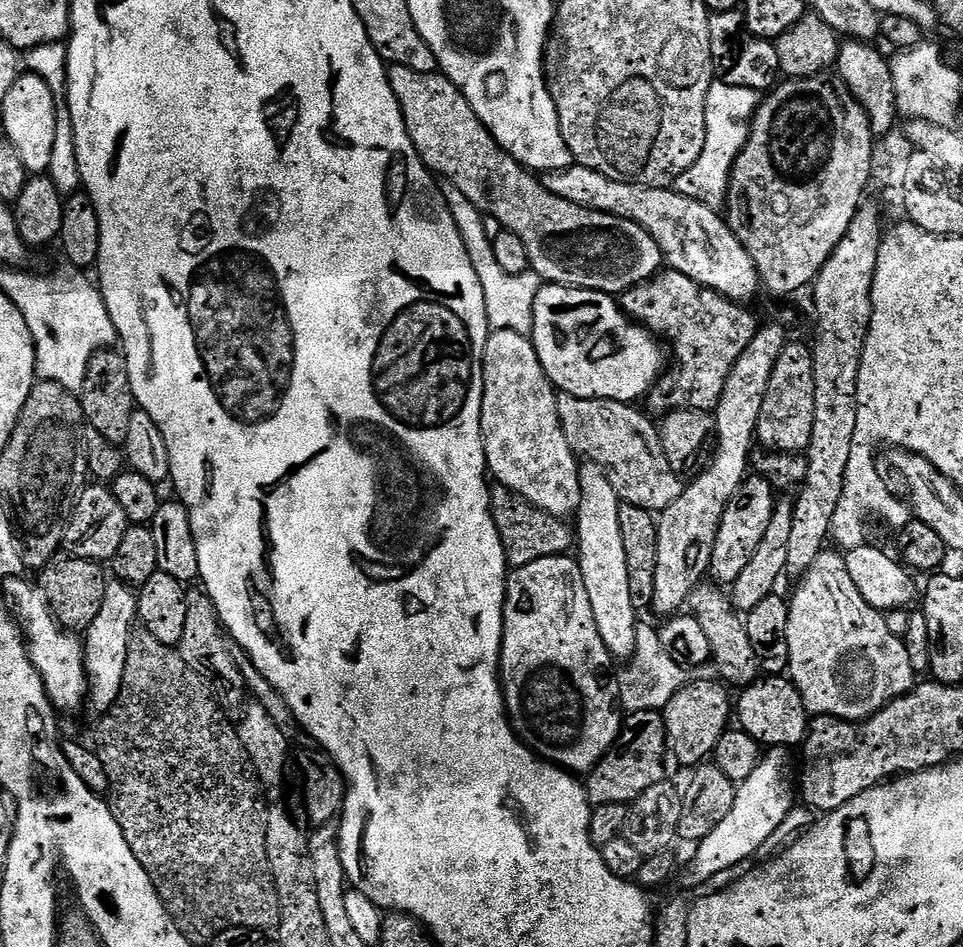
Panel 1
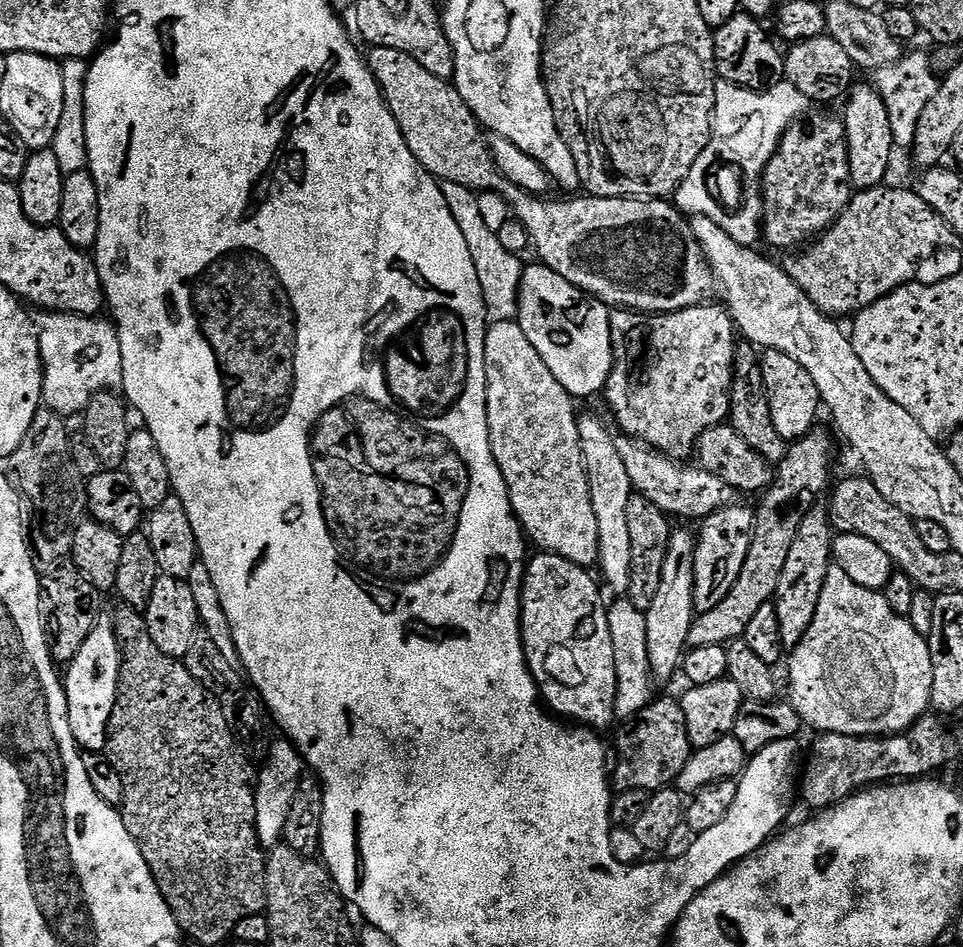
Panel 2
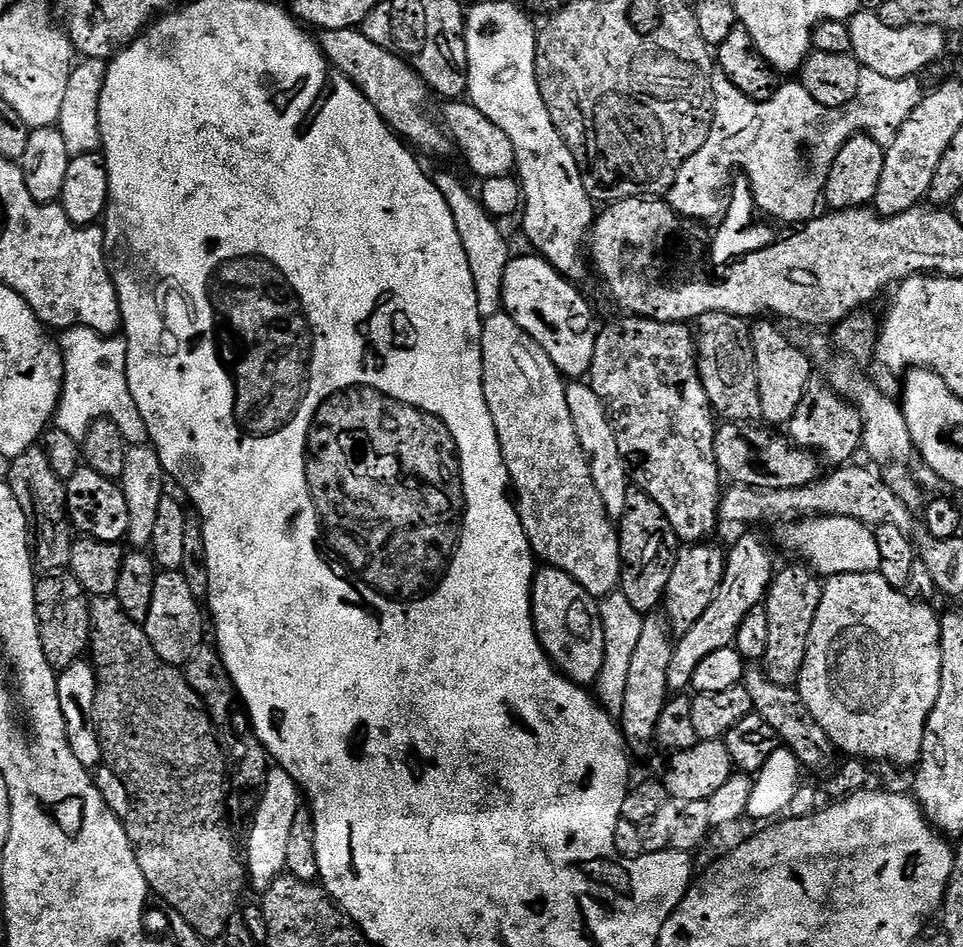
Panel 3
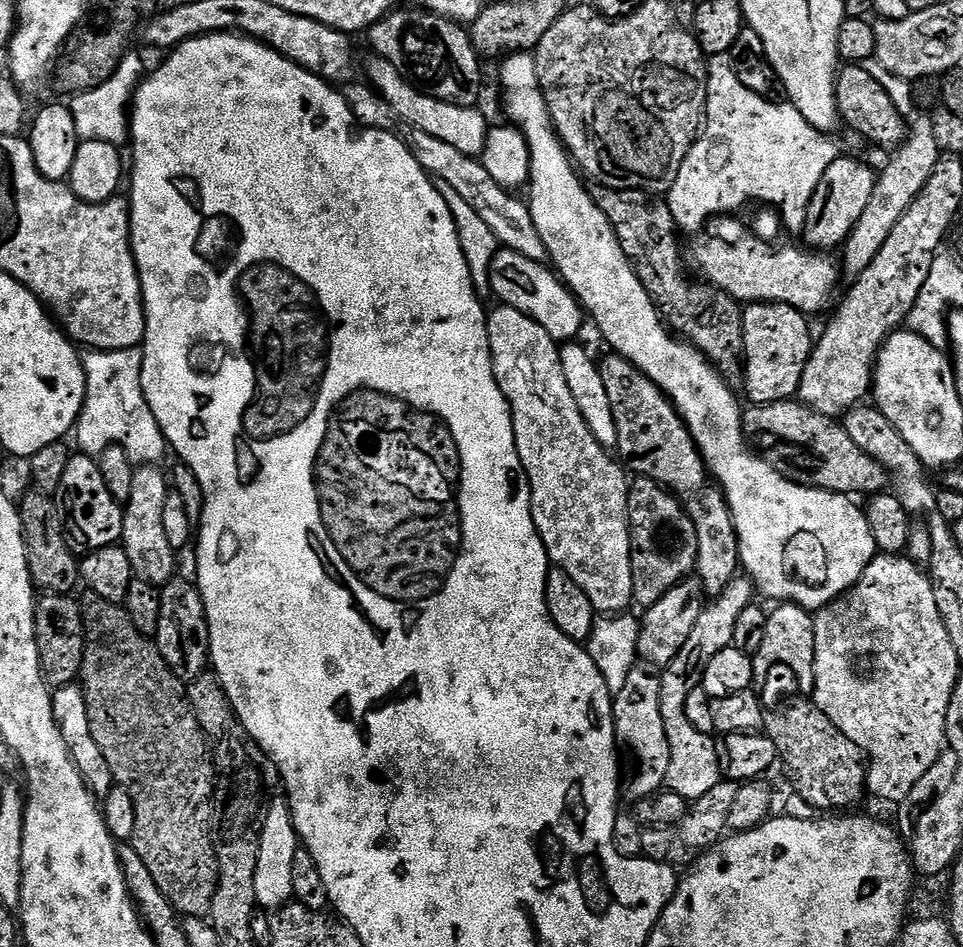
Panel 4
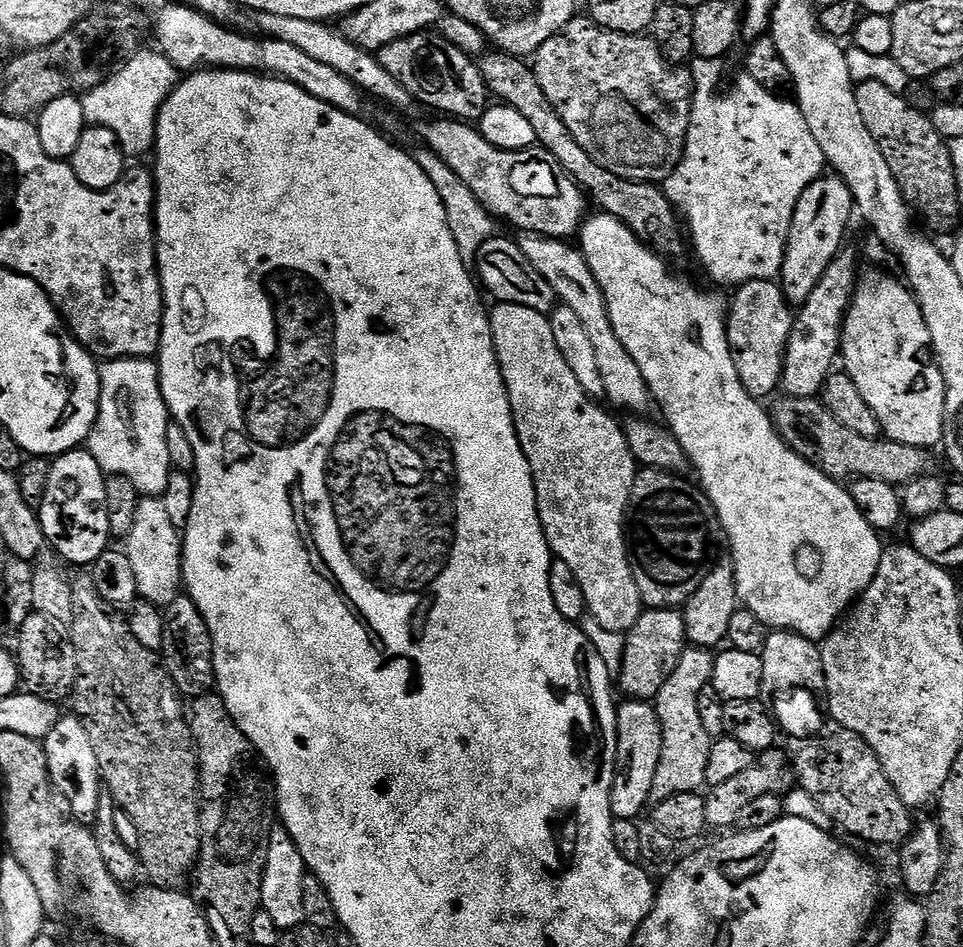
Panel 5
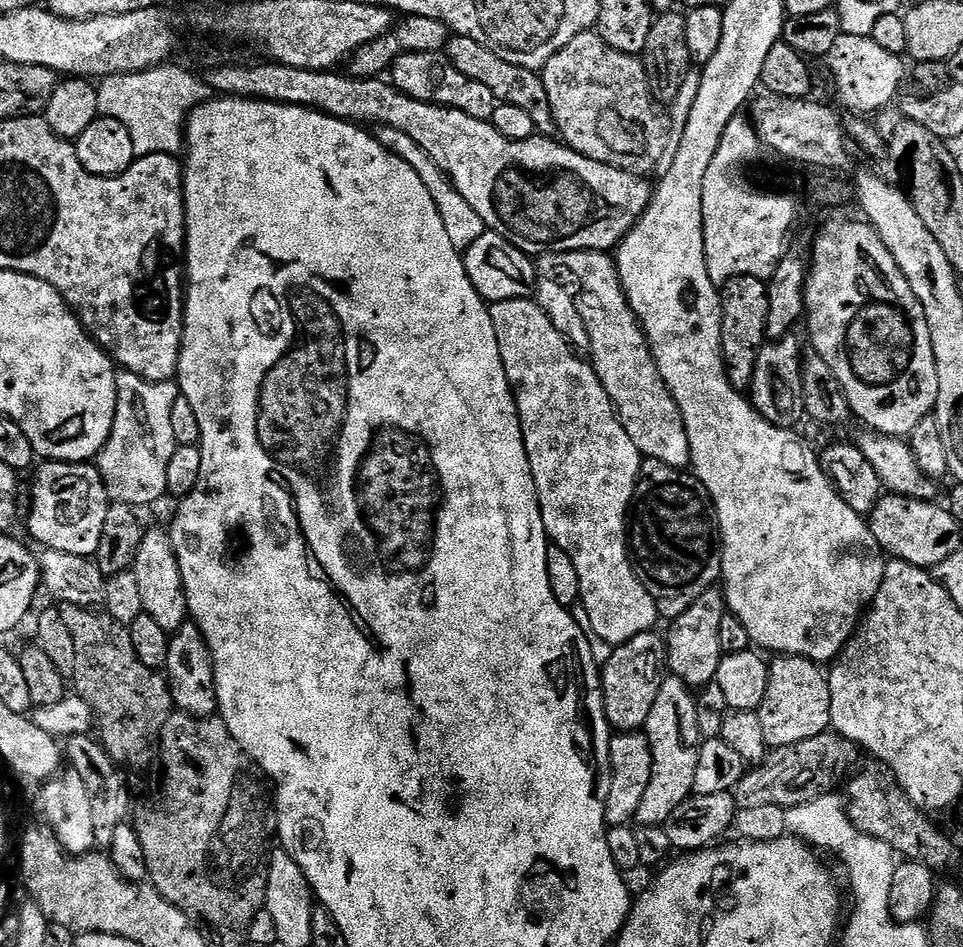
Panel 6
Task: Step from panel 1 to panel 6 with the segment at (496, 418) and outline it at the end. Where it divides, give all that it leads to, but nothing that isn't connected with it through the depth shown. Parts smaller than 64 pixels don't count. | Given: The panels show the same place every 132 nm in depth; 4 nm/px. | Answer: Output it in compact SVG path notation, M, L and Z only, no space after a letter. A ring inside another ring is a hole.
M531 299L498 300L489 307L488 313L494 322L506 378L516 398L526 458L530 462L548 539L570 554L574 570L578 570L580 603L590 614L594 634L613 646L630 642L630 638L653 631L657 627L656 620L661 619L654 598L641 582L630 555L630 509L640 482L642 463L638 446L634 446L630 434L626 434L595 368L587 359L576 357L579 355L567 338L554 330L554 322L546 318L535 302Z

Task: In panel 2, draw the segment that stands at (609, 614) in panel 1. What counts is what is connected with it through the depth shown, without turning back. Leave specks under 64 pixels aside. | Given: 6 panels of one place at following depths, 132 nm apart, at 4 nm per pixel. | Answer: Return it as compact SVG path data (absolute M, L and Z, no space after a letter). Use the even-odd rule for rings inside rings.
M581 415L578 419L578 438L580 449L584 455L584 465L588 471L588 485L590 486L590 502L594 502L594 514L598 518L598 546L600 547L600 559L598 561L599 575L604 575L603 583L613 588L616 594L627 593L630 586L630 530L626 519L626 506L634 495L634 489L630 482L630 474L626 474L626 465L622 463L622 454L616 449L616 436L608 433L608 428L596 416Z

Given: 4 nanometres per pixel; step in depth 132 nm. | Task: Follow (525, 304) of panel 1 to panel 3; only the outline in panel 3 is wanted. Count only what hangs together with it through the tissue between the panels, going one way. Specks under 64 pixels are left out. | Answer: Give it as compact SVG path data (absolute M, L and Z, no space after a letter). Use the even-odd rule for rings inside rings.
M448 172L435 173L432 176L434 186L438 186L438 194L446 198L446 206L450 206L450 214L454 214L454 226L458 226L458 238L462 238L462 250L466 250L466 258L470 262L470 275L474 277L474 290L478 290L478 310L487 318L502 310L502 278L506 274L506 266L510 259L508 240L500 233L500 228L493 216L488 213L475 195L468 193L468 188L456 176Z

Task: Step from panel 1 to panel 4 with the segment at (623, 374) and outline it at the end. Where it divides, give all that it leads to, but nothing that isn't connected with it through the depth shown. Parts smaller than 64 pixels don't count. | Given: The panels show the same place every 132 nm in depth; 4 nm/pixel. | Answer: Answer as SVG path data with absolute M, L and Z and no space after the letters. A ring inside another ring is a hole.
M507 250L497 251L494 262L490 266L490 286L492 296L501 305L524 312L538 322L558 342L572 342L586 324L586 316L582 311L579 300L568 290L567 284L551 267L539 260L531 260L517 252Z

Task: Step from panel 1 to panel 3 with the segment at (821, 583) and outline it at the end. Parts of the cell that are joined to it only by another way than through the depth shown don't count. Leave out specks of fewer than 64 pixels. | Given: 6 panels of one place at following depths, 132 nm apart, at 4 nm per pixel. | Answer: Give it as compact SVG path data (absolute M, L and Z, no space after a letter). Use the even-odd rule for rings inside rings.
M879 570L847 572L846 574L830 576L823 581L823 585L822 602L818 606L818 614L814 614L814 626L810 626L808 653L806 654L806 662L802 666L798 681L798 691L802 702L810 710L810 714L818 722L818 726L822 726L822 730L826 730L826 734L841 753L848 752L844 754L852 758L859 758L865 762L885 760L888 764L915 765L920 759L926 722L934 710L934 704L938 702L938 694L942 686L941 617L938 615L938 612L936 616L931 603L917 602L908 595L907 591L892 588L890 582L886 582L886 578Z

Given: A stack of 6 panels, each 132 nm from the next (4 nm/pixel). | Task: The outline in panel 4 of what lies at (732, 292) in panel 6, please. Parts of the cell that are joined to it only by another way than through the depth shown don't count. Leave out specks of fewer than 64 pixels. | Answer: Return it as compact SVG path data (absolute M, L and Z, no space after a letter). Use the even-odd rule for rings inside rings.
M752 302L744 308L742 330L744 331L744 378L742 389L749 396L752 404L773 404L783 400L791 400L799 393L802 382L802 370L806 370L806 362L812 357L814 332L808 325L809 317L789 304L771 302Z

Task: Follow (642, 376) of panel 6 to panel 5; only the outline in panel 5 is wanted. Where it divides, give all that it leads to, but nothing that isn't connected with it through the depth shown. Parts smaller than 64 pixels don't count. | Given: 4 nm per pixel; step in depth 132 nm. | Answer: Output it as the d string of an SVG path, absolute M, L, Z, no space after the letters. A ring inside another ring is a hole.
M524 234L518 240L522 254L530 258L534 270L550 282L550 286L556 291L559 303L565 308L574 310L586 326L586 335L590 343L594 345L594 355L598 358L598 370L602 370L602 382L604 383L604 396L612 399L620 408L629 408L629 413L640 414L647 404L650 404L650 393L646 382L642 378L642 370L630 358L626 346L618 342L614 334L614 326L610 326L608 307L604 301L602 290L590 270L590 266L584 261L584 254L579 247L562 240L551 240L548 236L533 236Z

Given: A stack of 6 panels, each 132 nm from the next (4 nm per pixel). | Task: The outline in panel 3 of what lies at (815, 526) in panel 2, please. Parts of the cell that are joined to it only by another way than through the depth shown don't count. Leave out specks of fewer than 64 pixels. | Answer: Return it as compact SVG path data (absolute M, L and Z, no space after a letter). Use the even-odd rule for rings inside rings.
M795 563L789 568L781 567L772 577L772 585L768 587L767 597L762 605L766 614L770 614L770 643L766 646L762 667L768 679L789 686L799 681L808 653L810 626L814 626L814 614L818 614L818 606L824 593L821 577L803 563Z

